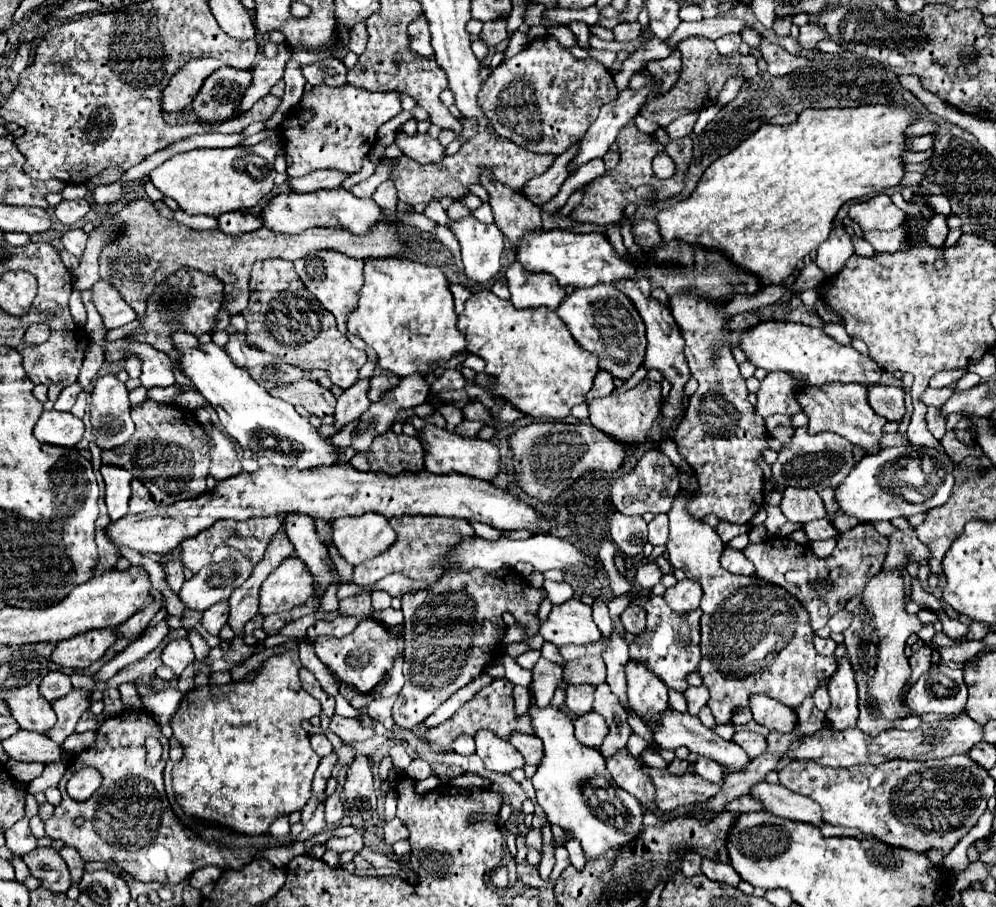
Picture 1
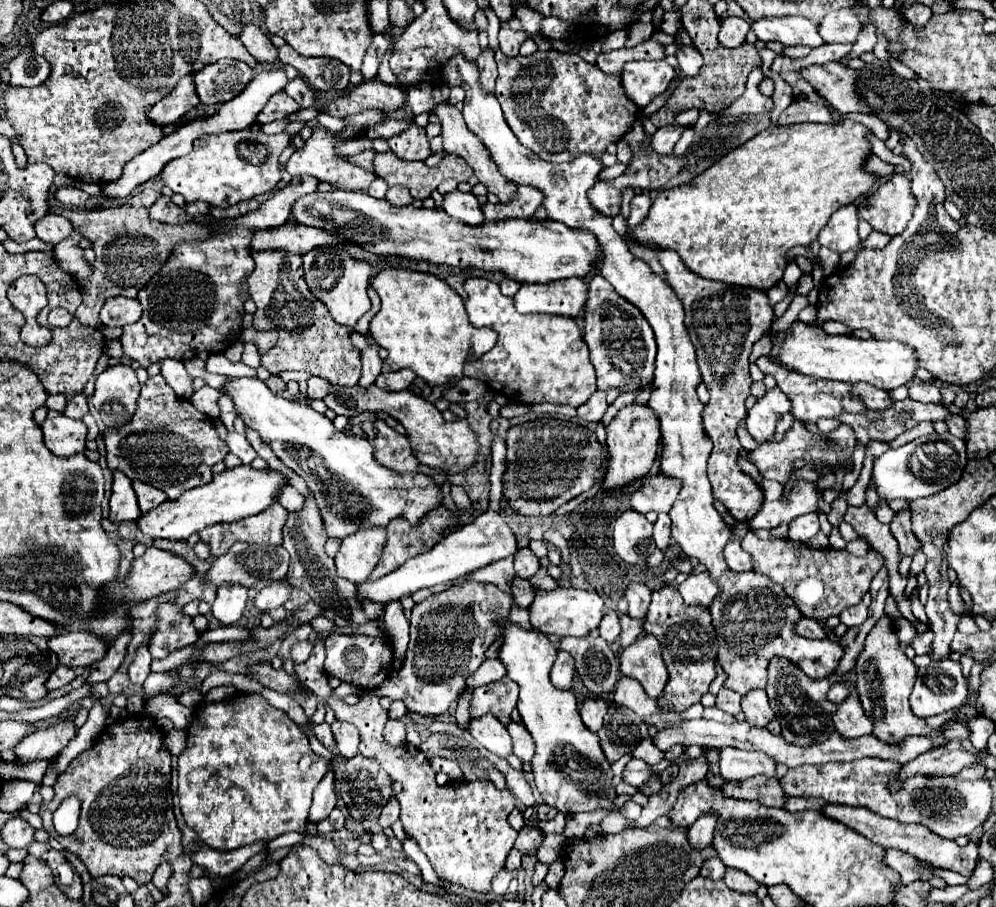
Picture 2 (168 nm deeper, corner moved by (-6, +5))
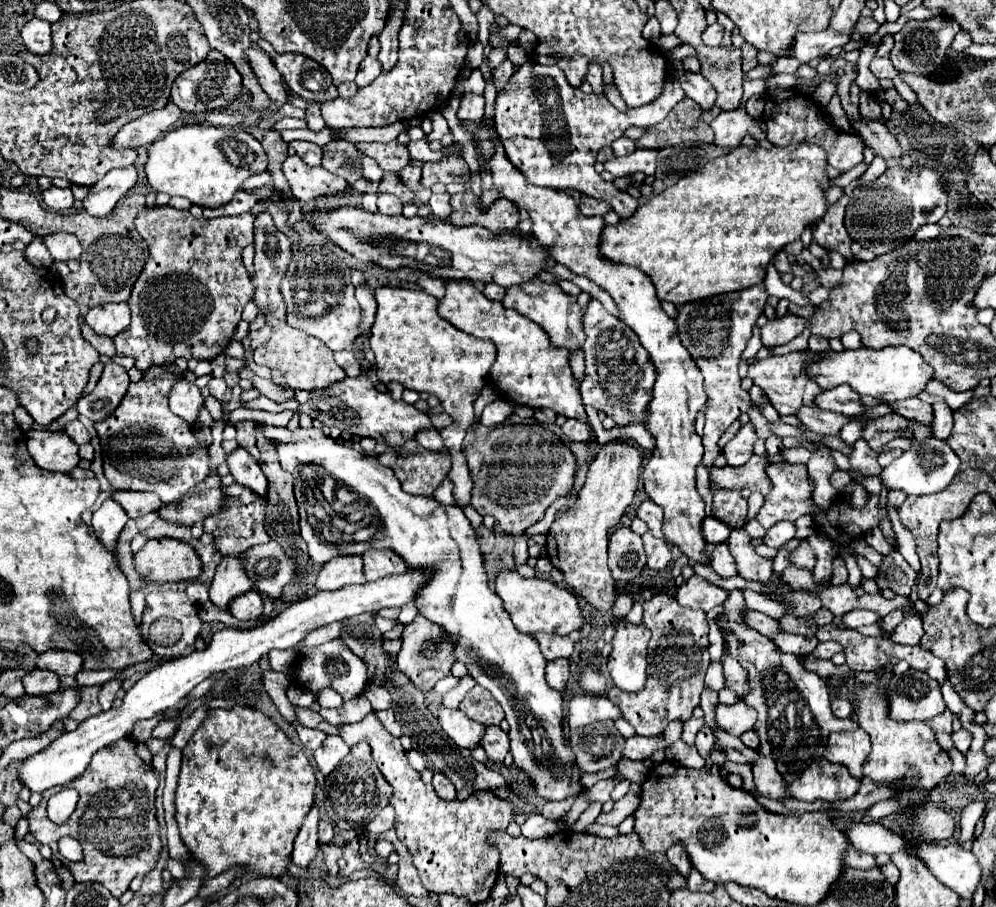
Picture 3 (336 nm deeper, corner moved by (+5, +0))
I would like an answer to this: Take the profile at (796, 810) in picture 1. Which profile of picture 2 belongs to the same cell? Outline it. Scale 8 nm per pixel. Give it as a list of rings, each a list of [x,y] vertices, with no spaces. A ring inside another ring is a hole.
[[[825,805],[819,809],[821,815],[833,819],[833,821],[839,821],[847,827],[851,827],[853,831],[865,835],[869,841],[889,849],[889,847],[895,847],[895,849],[901,849],[921,861],[929,861],[931,865],[935,867],[941,867],[941,869],[951,869],[955,873],[961,873],[961,875],[971,875],[973,869],[975,869],[975,863],[977,863],[977,855],[979,855],[979,843],[977,841],[969,841],[965,847],[959,847],[955,841],[949,841],[949,839],[941,839],[939,835],[933,835],[931,831],[927,831],[927,827],[921,827],[921,825],[903,825],[903,823],[897,823],[897,821],[891,821],[887,817],[881,817],[881,815],[875,815],[873,811],[867,811],[865,807],[843,807],[843,805]]]

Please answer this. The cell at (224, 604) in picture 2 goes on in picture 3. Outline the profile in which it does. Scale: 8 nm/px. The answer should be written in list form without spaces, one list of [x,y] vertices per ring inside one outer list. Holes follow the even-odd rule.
[[[244,554],[240,556],[224,556],[222,562],[216,566],[214,580],[210,584],[210,600],[226,610],[230,600],[248,592],[252,582],[244,572]]]

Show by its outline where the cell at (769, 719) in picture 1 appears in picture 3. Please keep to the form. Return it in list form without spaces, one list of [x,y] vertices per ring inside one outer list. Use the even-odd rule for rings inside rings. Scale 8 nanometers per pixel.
[[[738,700],[732,706],[724,706],[724,704],[716,704],[714,708],[716,712],[716,726],[732,736],[742,736],[744,732],[754,728],[756,722],[756,710],[750,708],[746,702]]]

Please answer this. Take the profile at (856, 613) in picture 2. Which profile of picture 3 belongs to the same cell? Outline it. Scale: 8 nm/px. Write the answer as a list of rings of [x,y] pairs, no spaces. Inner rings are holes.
[[[852,610],[848,614],[844,614],[842,622],[848,626],[848,628],[858,628],[858,626],[866,626],[866,624],[876,624],[880,620],[880,614],[876,612],[870,612],[870,610]]]

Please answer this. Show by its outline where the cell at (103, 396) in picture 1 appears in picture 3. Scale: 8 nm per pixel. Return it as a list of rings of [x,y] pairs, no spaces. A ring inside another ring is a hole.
[[[108,362],[96,388],[76,404],[78,414],[90,418],[92,422],[108,418],[124,398],[128,384],[130,384],[128,372],[122,366]]]

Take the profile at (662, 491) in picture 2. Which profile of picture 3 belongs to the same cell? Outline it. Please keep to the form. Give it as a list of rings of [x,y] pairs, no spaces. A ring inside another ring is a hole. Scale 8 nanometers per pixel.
[[[644,500],[644,502],[640,504],[640,508],[638,508],[638,518],[648,524],[652,536],[664,538],[664,534],[662,534],[664,514],[662,514],[662,508],[658,508],[658,504],[654,504],[652,500]]]

